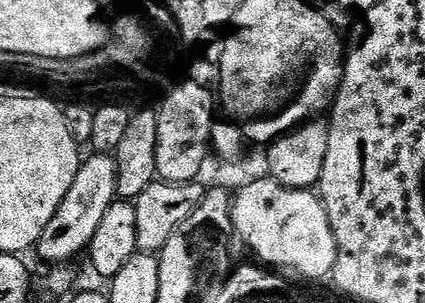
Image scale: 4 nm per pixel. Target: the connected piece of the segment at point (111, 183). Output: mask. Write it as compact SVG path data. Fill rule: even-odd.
M89 154L79 166L79 174L75 174L75 182L71 182L71 190L67 190L67 198L59 206L55 218L47 226L47 230L39 238L35 255L46 260L46 265L68 265L77 255L84 253L95 238L95 230L99 230L99 222L111 210L117 194L117 162L109 154Z

